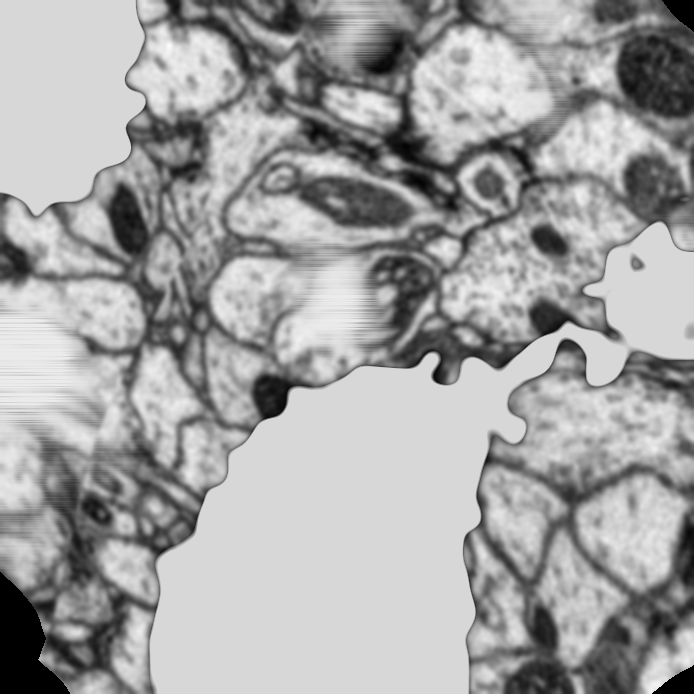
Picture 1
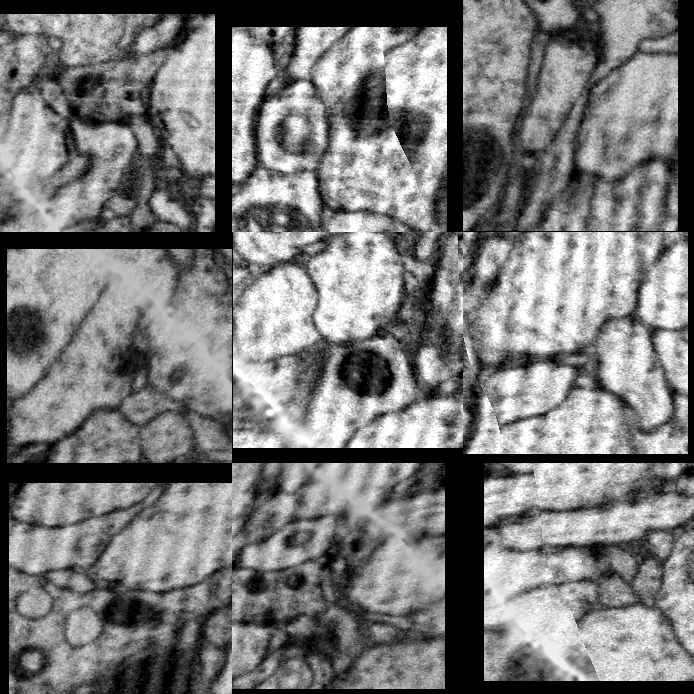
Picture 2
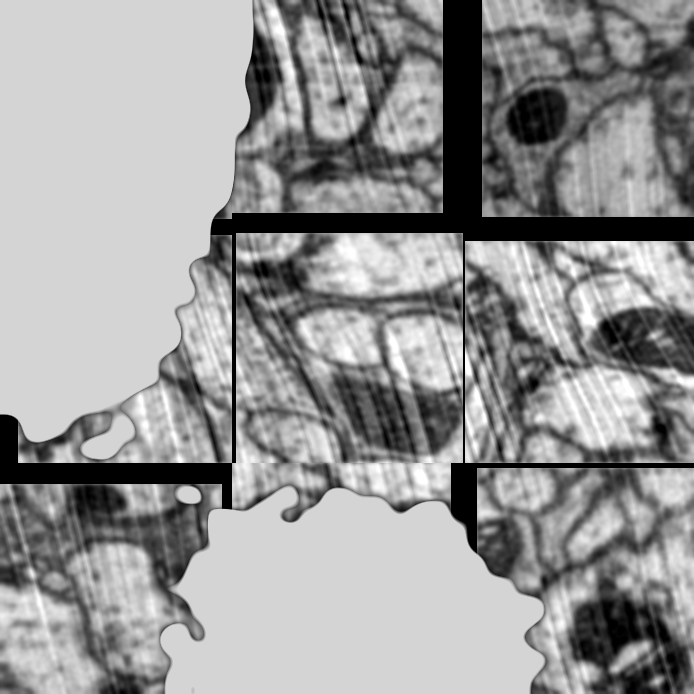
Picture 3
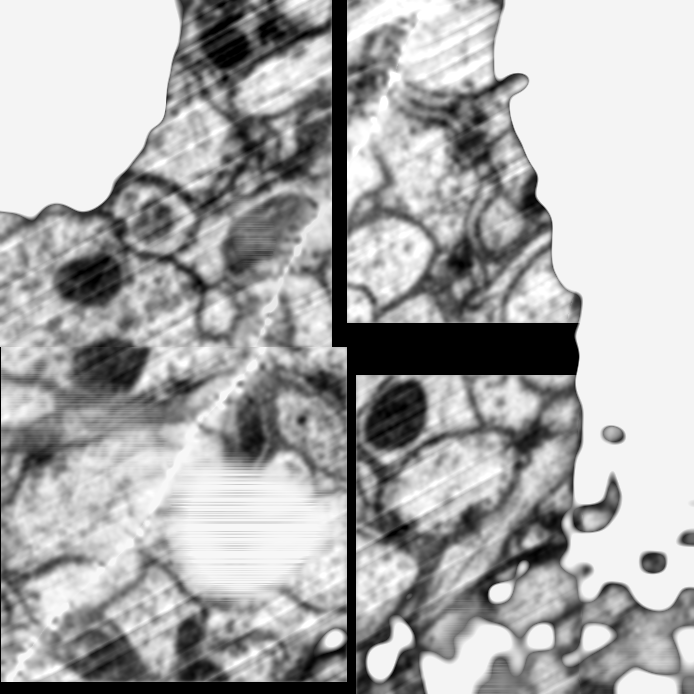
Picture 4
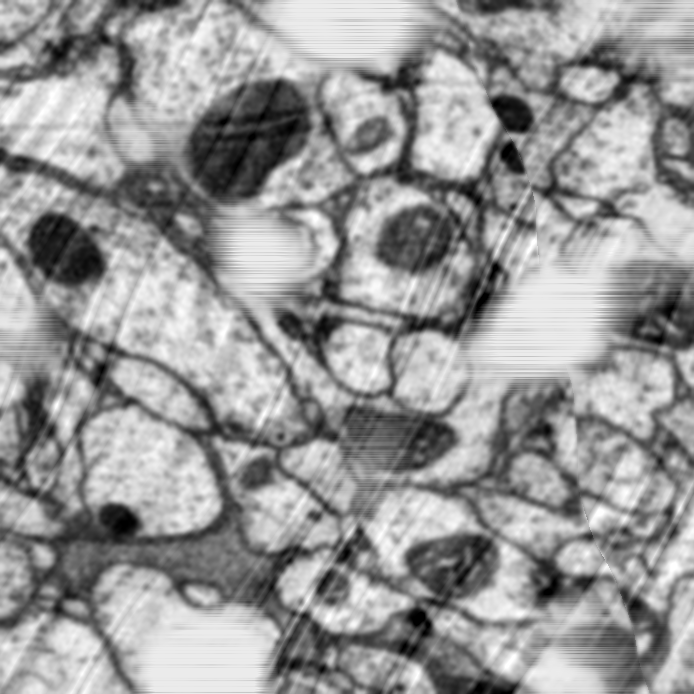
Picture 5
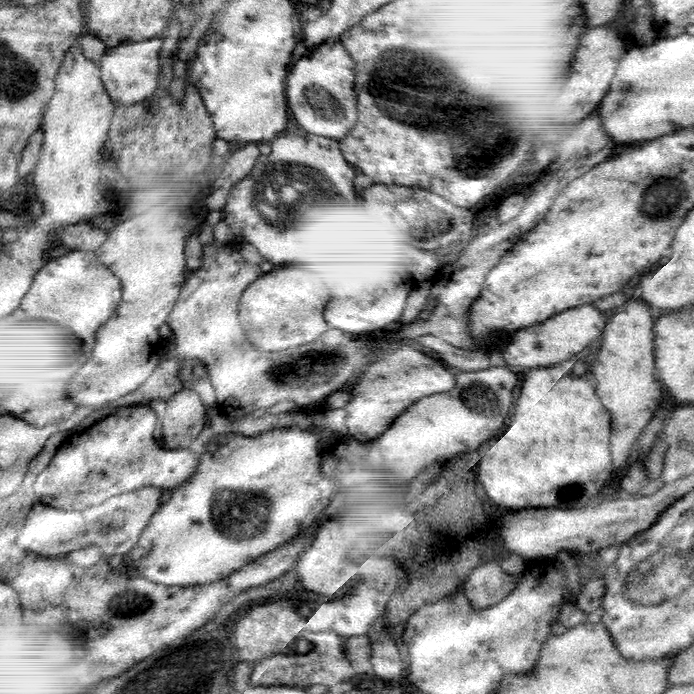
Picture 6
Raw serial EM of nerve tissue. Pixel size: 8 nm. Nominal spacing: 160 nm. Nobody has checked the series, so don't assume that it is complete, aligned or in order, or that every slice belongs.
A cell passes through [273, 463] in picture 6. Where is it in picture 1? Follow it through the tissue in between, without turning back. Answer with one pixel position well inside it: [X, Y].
[112, 313]

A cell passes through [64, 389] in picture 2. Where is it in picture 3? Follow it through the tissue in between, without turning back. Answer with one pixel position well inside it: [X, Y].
[538, 294]

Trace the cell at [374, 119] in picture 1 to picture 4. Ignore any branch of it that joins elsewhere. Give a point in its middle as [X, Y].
[299, 71]

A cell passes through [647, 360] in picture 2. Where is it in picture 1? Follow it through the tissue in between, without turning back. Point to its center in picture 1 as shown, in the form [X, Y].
[514, 512]

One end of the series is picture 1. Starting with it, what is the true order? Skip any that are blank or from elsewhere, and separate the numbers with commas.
1, 4, 2, 6, 5, 3

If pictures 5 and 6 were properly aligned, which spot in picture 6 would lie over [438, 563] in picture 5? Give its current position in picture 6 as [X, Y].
[254, 513]

